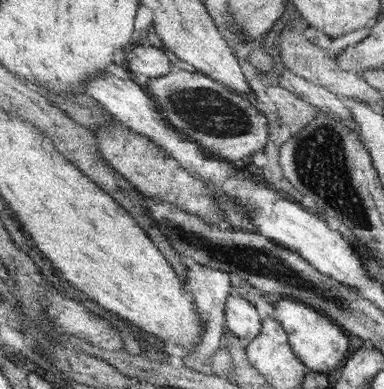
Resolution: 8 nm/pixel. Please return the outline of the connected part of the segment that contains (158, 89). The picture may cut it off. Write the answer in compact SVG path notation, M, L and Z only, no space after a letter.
M180 70L176 74L173 72L158 78L144 79L144 81L150 95L160 104L166 119L184 135L195 140L211 156L238 166L249 166L253 156L267 146L269 142L267 116L255 108L254 102L249 97L240 95L235 89L197 71Z

